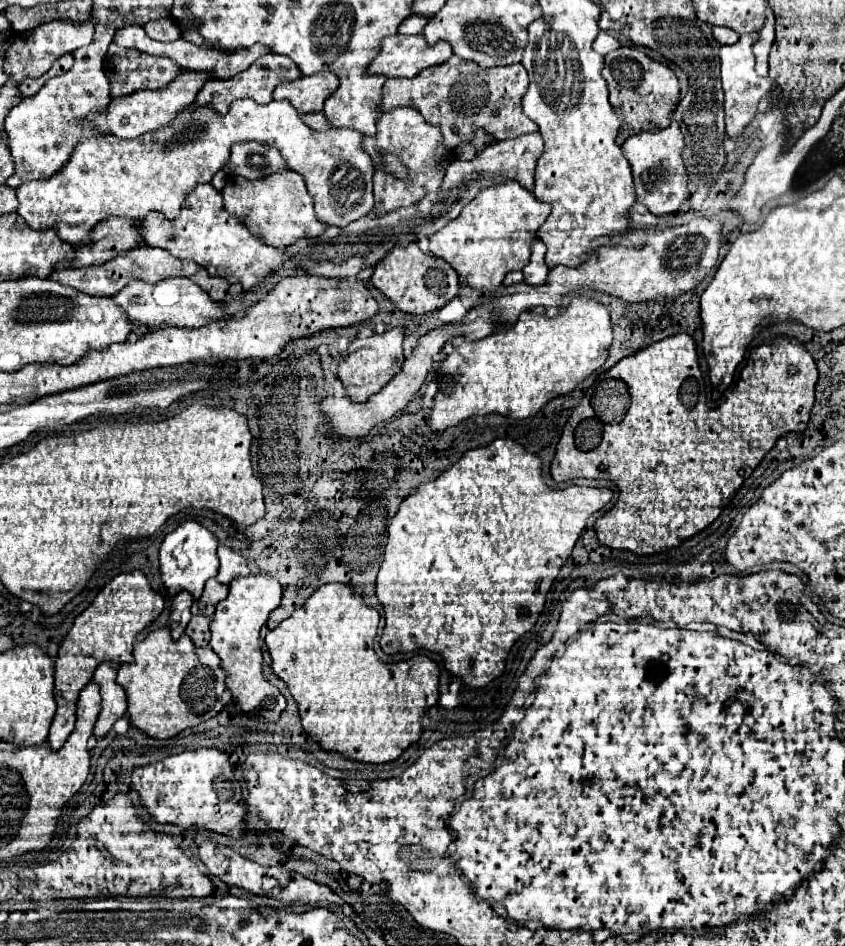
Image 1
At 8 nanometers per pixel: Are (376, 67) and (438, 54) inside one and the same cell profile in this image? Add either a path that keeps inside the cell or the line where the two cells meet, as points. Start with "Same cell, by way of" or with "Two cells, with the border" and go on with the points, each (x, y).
Same cell, by way of (391, 58)

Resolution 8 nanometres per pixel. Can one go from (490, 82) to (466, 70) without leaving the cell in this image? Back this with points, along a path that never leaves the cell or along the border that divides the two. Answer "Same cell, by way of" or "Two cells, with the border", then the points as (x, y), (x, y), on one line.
Same cell, by way of (481, 72)

